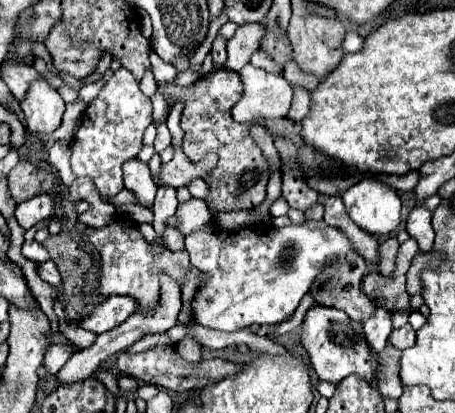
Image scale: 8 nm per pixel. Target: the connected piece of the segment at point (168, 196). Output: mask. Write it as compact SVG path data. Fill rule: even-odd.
M160 186L158 188L158 194L156 194L156 200L154 200L154 206L152 206L152 212L154 212L154 230L158 234L164 232L164 224L170 216L174 216L176 212L176 206L178 206L178 200L176 200L176 188L172 186Z

